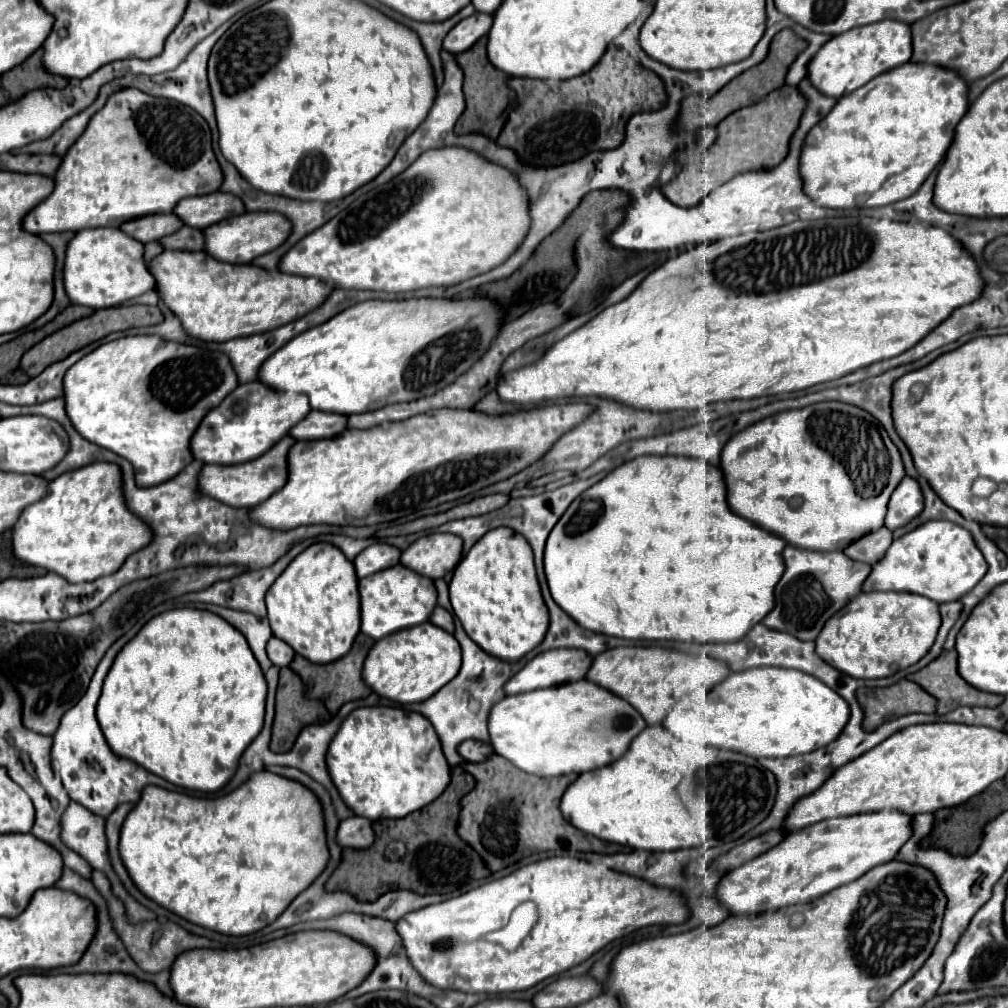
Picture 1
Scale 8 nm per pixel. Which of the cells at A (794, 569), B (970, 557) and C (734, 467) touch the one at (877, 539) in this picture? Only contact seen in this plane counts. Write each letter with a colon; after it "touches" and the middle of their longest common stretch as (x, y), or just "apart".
A: touches (856, 560)
B: touches (884, 553)
C: touches (864, 535)

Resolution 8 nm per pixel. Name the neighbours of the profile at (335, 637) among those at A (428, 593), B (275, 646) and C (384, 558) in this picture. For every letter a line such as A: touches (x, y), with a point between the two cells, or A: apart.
A: touches (359, 605)
B: touches (286, 643)
C: touches (355, 570)

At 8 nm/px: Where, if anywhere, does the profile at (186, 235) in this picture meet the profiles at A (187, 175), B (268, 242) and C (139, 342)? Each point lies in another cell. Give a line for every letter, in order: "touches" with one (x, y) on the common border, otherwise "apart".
A: apart
B: touches (203, 239)
C: apart

